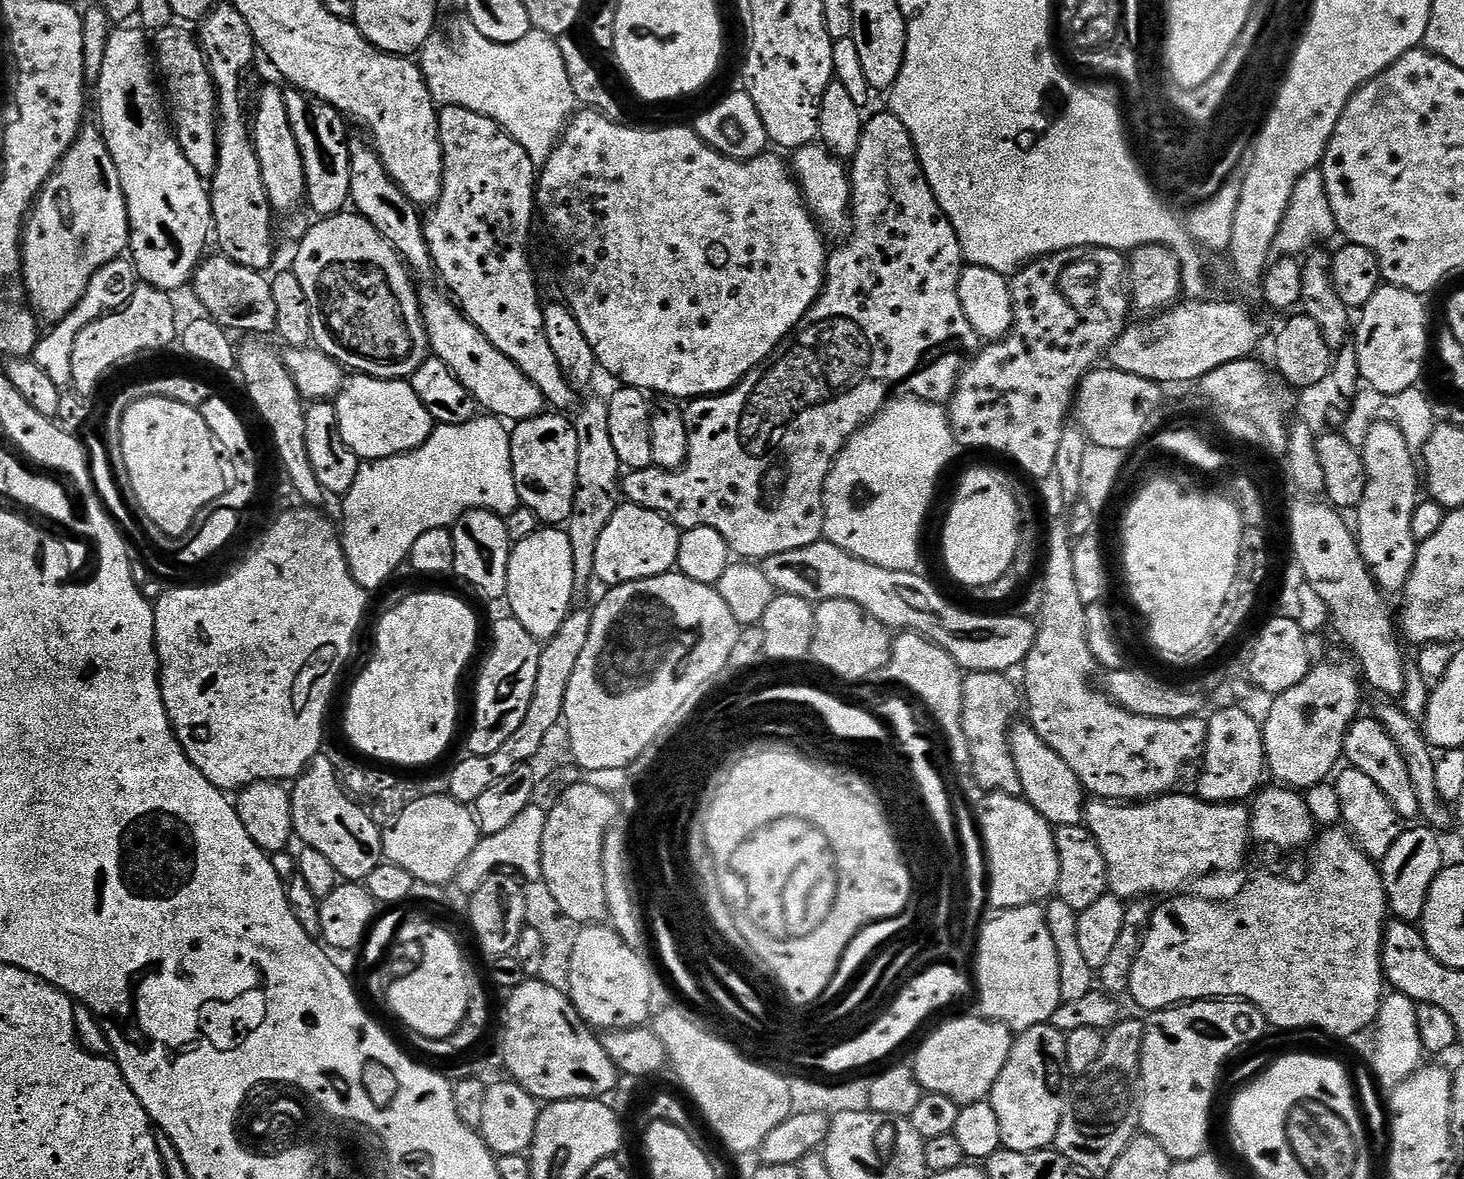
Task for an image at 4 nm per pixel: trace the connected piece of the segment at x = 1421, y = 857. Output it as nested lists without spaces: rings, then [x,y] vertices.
[[[1427,826],[1409,828],[1412,828],[1409,832],[1408,829],[1401,831],[1398,842],[1390,846],[1390,854],[1386,854],[1379,870],[1380,877],[1384,879],[1389,913],[1395,919],[1405,920],[1407,924],[1416,924],[1423,921],[1430,886],[1434,886],[1434,878],[1438,878],[1441,868],[1445,867],[1446,859],[1440,849],[1441,837],[1433,829]]]

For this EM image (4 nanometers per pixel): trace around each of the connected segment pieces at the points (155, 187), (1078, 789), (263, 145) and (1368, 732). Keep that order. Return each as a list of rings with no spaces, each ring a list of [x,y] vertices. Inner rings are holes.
[[[120,26],[115,30],[109,31],[108,33],[108,41],[106,42],[106,58],[102,58],[102,74],[100,75],[98,81],[98,87],[100,87],[100,121],[98,121],[98,127],[104,137],[104,141],[106,142],[106,146],[110,150],[110,158],[114,158],[114,166],[118,166],[118,178],[122,182],[122,194],[126,198],[126,206],[128,207],[128,225],[130,226],[130,259],[135,264],[136,273],[139,276],[139,279],[143,281],[143,283],[149,284],[150,286],[154,286],[155,288],[160,288],[163,292],[167,292],[169,294],[176,294],[176,291],[179,290],[180,287],[187,285],[189,281],[191,281],[192,277],[195,276],[197,268],[200,267],[200,261],[205,259],[206,251],[204,252],[204,247],[207,246],[208,240],[210,244],[210,237],[214,232],[214,225],[212,223],[212,198],[210,195],[209,185],[206,183],[205,177],[200,176],[198,174],[198,170],[194,170],[194,166],[190,166],[189,159],[186,158],[186,154],[182,154],[182,146],[178,144],[176,141],[176,133],[170,123],[170,112],[166,107],[166,96],[162,91],[161,85],[158,83],[158,72],[154,67],[154,56],[150,51],[150,40],[143,36],[145,33],[141,31],[139,27],[132,28],[133,26]]]
[[[1027,722],[1013,723],[1008,733],[1008,745],[1016,763],[1018,779],[1022,781],[1023,799],[1056,828],[1084,824],[1086,793],[1078,782],[1078,774],[1074,774],[1074,770],[1070,770],[1070,766],[1066,766],[1066,762],[1062,762],[1062,758],[1058,758],[1058,754],[1054,754],[1042,738],[1038,738],[1032,725]]]
[[[274,84],[266,85],[258,98],[256,112],[254,108],[252,118],[253,144],[258,154],[262,178],[272,209],[278,214],[290,212],[300,204],[302,206],[307,195],[302,156],[288,119],[285,98],[285,91],[280,87]]]
[[[1358,718],[1348,727],[1348,733],[1344,739],[1343,759],[1349,765],[1362,774],[1366,774],[1390,798],[1390,806],[1398,810],[1401,821],[1416,822],[1421,819],[1420,807],[1418,806],[1418,794],[1414,794],[1414,782],[1410,782],[1410,766],[1406,766],[1406,758],[1402,758],[1402,750],[1394,746],[1394,738],[1386,734],[1386,730],[1375,718]]]

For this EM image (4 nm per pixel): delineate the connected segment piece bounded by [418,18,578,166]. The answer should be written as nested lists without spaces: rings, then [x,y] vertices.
[[[460,18],[449,36],[433,34],[425,42],[418,63],[437,105],[458,106],[490,118],[516,139],[522,150],[530,154],[530,162],[537,166],[543,166],[550,158],[568,127],[568,121],[578,108],[576,95],[566,74],[566,62],[562,62],[559,43],[544,32],[533,30],[518,42],[499,44],[490,42],[486,34],[478,34],[478,30],[467,18]]]

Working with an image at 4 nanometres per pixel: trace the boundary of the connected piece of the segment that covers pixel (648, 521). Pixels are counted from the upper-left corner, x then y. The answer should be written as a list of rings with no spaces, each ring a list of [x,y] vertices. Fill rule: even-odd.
[[[621,503],[614,518],[610,518],[610,522],[606,522],[606,530],[602,530],[602,538],[598,538],[598,550],[594,554],[595,579],[601,580],[604,586],[615,586],[642,578],[654,578],[673,571],[678,558],[680,533],[681,529],[670,523],[661,512],[646,510],[637,504]]]

